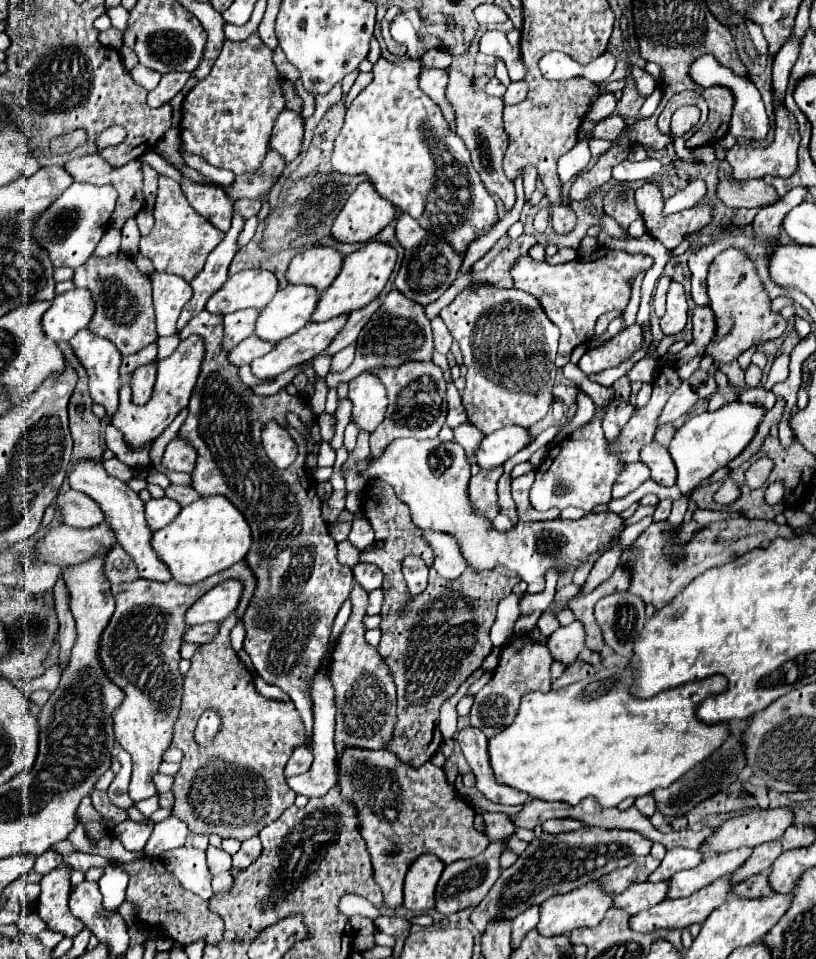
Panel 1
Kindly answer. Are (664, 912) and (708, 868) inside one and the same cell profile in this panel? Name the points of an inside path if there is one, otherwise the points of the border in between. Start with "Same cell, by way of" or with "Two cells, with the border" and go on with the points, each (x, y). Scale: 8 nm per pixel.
Two cells, with the border (664, 900), (688, 897), (721, 877), (729, 877)

